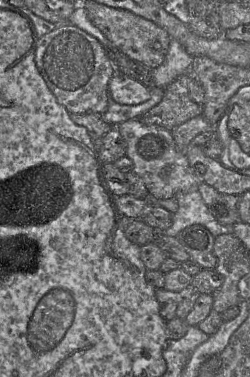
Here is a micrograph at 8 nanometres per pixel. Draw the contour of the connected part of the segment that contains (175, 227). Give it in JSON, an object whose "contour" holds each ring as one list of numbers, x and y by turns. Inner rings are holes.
{"contour":[[198,190,178,192,170,199,152,196,144,199,148,199,150,205,162,206,173,214,171,226,159,234,178,236,183,229,194,224,203,225,214,237,232,233,232,227,226,227,216,220]]}

